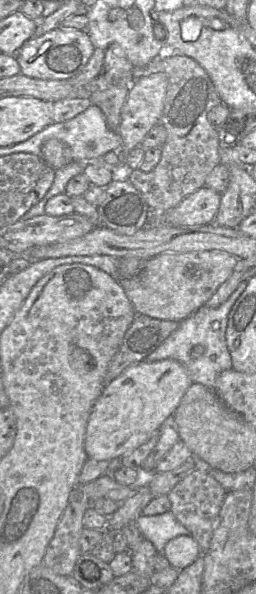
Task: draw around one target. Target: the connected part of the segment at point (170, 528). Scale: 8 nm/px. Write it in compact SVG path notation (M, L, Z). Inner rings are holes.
M171 511L153 516L141 514L136 524L143 538L154 545L157 554L164 554L164 547L171 539L180 535L191 535Z

